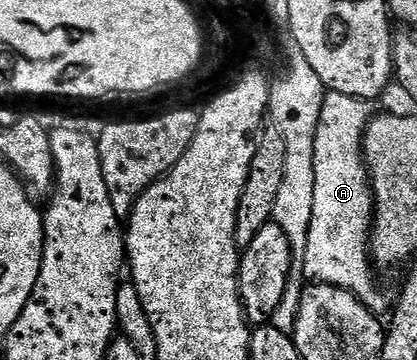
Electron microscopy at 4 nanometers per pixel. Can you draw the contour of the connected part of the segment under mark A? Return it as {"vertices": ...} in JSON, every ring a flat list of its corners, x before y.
{"vertices":[[330,91,324,99,324,107,320,107,320,123,316,127,316,196,312,202,312,223,308,227,308,247,304,247,300,264,302,276,307,282,347,289,352,295,359,297,373,313,382,315,387,312,388,301,386,305,385,295,374,290,376,269,370,256,374,191,370,187,370,174,366,172,366,158,362,156,362,137,366,134,368,118,371,116,366,105,369,104,363,98]]}

